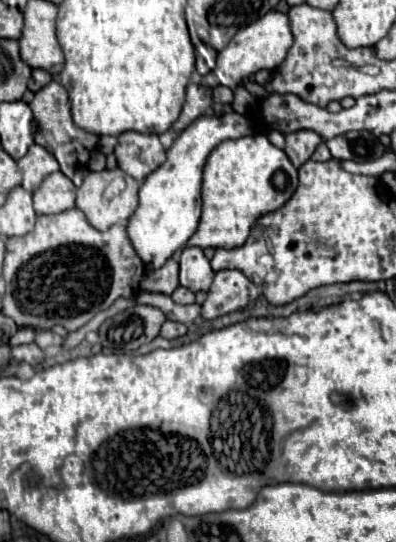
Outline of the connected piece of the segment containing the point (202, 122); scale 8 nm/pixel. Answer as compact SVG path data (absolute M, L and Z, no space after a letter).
M235 111L223 115L201 115L185 127L167 149L167 161L155 169L139 189L139 205L129 219L127 233L135 251L149 269L159 269L177 249L185 247L201 217L201 173L209 153L227 139L253 135L253 121Z

